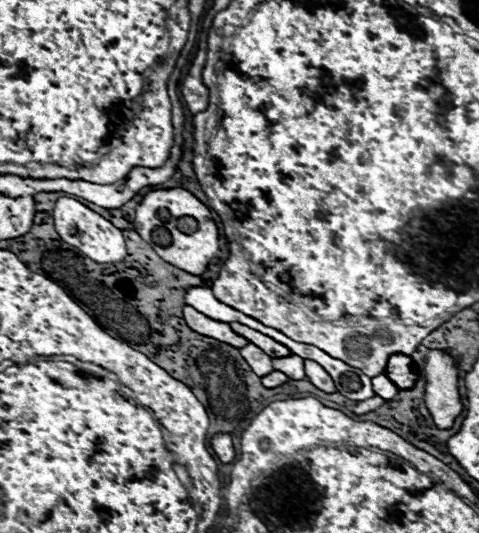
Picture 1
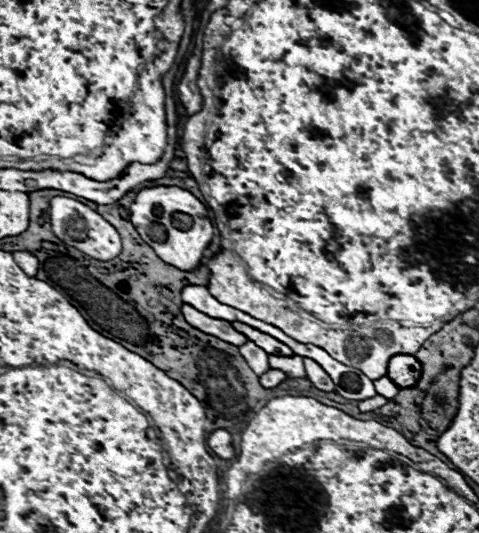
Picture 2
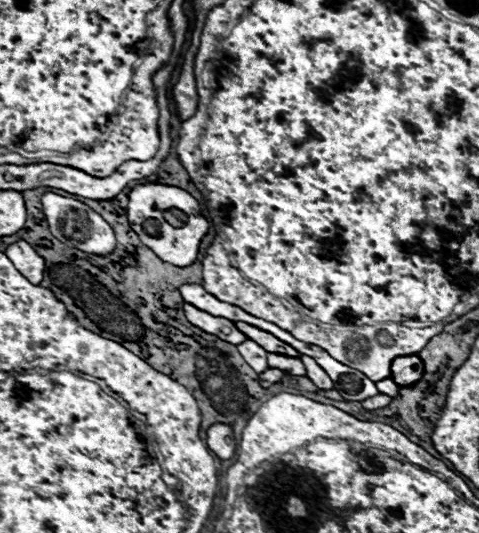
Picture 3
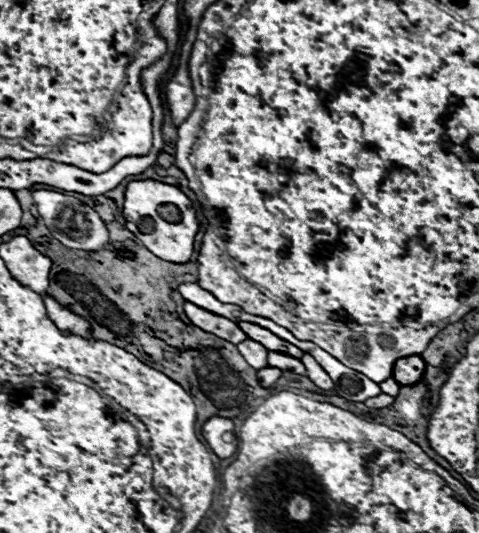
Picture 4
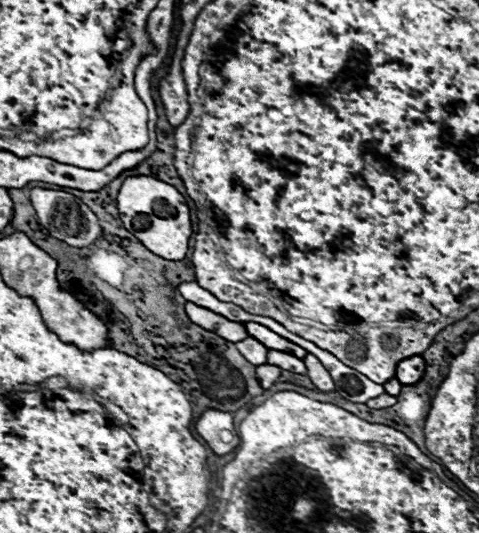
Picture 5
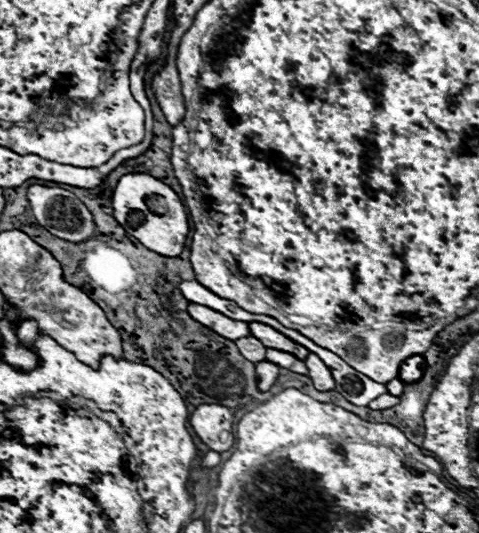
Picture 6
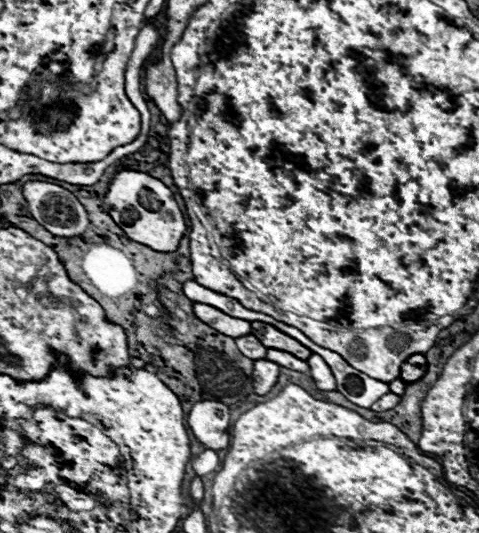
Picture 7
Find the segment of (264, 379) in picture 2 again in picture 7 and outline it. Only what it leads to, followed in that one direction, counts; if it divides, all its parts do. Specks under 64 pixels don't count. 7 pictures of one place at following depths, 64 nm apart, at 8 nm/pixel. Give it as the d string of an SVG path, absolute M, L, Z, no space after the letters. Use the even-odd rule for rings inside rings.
M254 360L254 368L252 368L252 376L254 376L254 392L256 394L266 394L270 392L270 388L276 384L278 378L278 370L280 366L270 362L270 360Z

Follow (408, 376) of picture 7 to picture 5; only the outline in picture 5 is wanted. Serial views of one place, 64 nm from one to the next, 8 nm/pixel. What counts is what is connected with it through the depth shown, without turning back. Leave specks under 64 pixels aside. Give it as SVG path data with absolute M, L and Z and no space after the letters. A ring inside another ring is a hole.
M422 356L406 358L404 362L400 362L400 366L396 366L396 378L402 384L414 384L424 376L424 368L426 368L426 362Z

